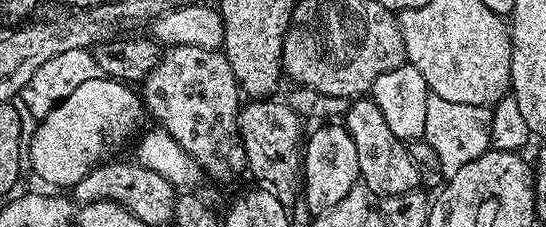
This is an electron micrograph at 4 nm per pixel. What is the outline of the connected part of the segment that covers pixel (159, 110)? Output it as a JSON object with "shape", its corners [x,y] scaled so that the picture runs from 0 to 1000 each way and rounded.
{"shape":[[[335,194],[304,207],[267,326],[255,423],[264,489],[267,476],[381,771],[385,758],[397,793],[427,793],[451,753],[438,542],[445,423],[410,225]]]}

